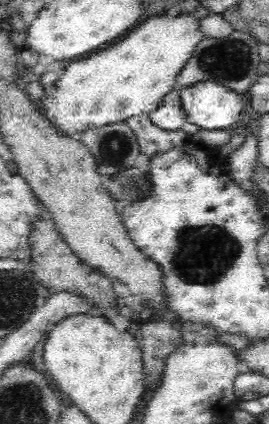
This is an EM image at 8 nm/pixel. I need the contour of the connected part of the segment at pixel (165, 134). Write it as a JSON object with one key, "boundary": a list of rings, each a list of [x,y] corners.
{"boundary":[[[141,114],[140,116],[130,117],[126,119],[126,124],[134,130],[142,155],[151,158],[158,152],[168,151],[171,147],[182,147],[187,140],[187,135],[181,129],[176,131],[164,130],[152,123],[149,114]]]}

